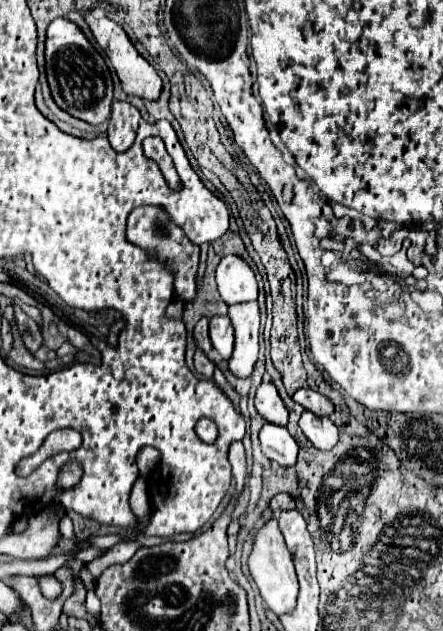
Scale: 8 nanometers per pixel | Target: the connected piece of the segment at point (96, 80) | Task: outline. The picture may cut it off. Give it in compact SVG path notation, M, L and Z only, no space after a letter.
M57 18L49 24L45 40L45 70L51 96L61 110L93 126L103 124L109 118L113 100L113 82L109 68L101 54L93 50L89 40L73 22Z

